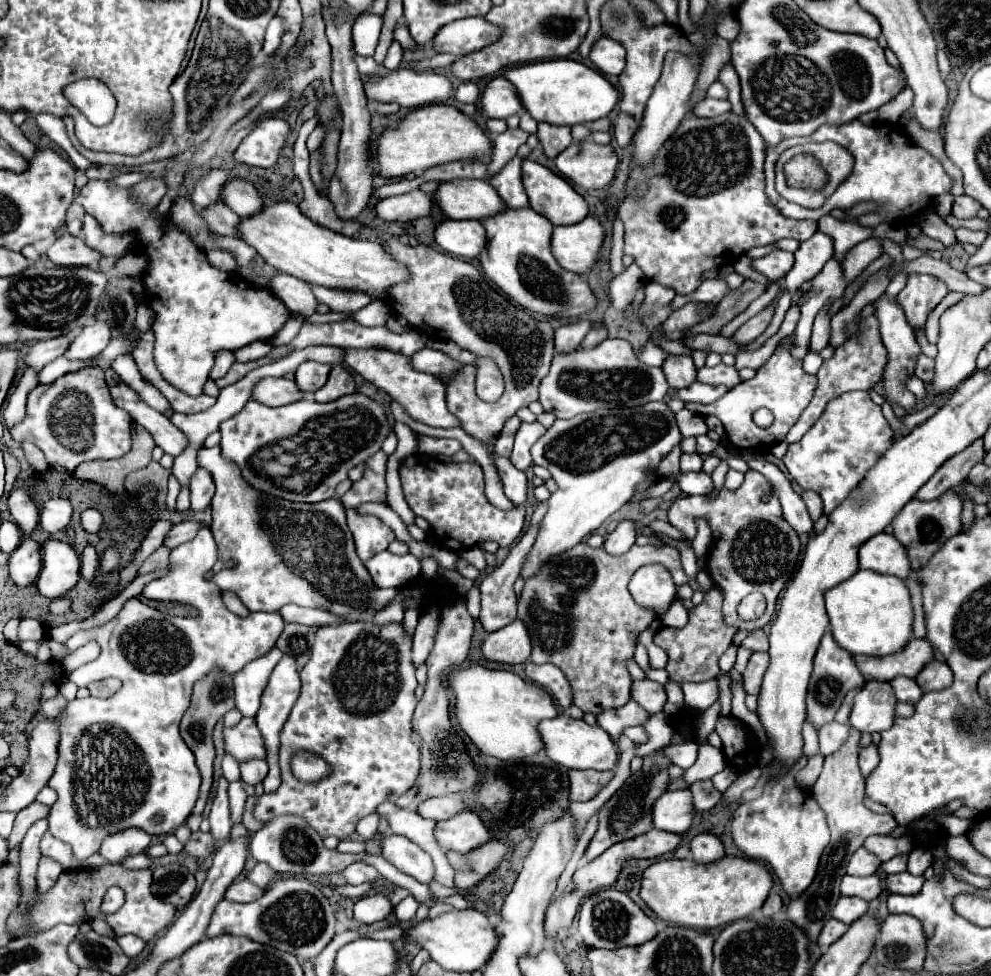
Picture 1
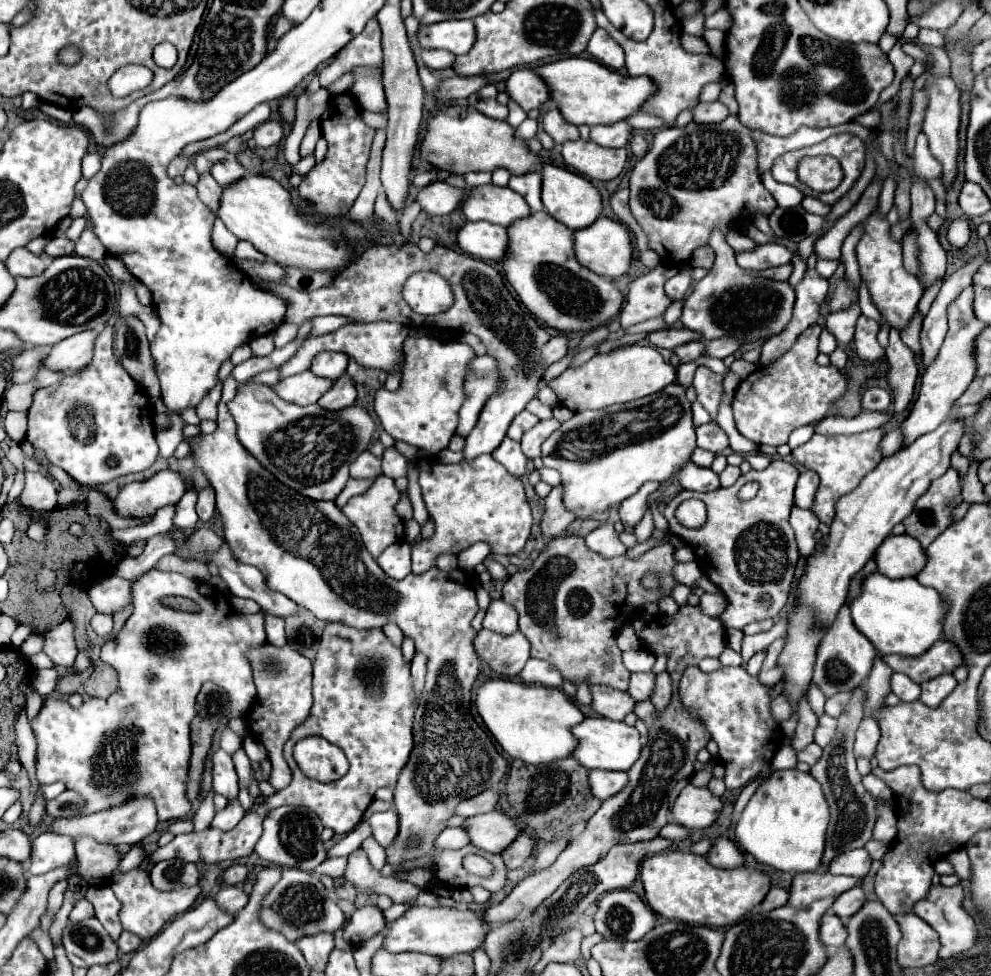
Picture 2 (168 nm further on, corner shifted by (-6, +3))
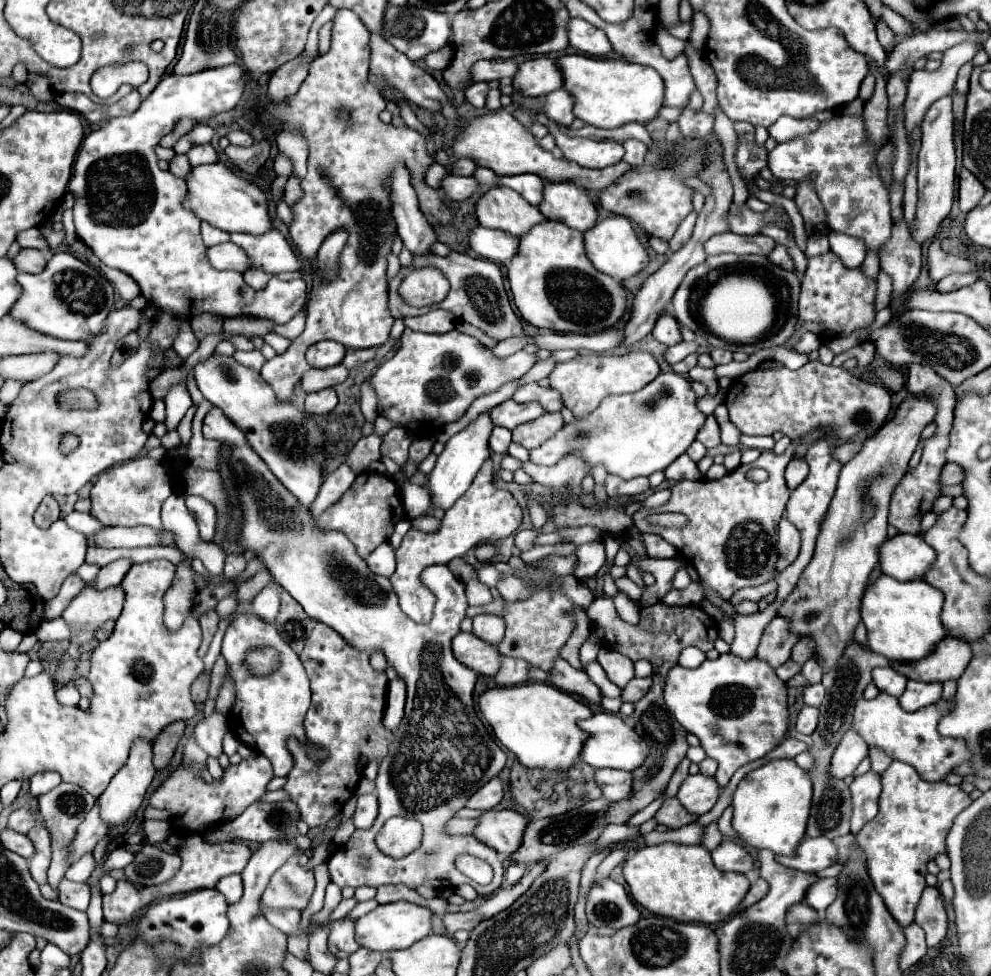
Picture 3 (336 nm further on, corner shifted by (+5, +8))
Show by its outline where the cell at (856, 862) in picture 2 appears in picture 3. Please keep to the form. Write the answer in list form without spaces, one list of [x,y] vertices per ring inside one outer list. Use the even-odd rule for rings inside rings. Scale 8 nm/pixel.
[[[805,837],[799,845],[797,857],[777,857],[785,867],[799,869],[803,873],[817,873],[833,863],[837,863],[837,847],[827,837]],[[821,867],[821,869],[809,869]]]

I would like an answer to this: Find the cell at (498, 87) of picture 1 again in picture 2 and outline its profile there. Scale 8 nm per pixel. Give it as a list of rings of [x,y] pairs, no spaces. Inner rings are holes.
[[[532,68],[514,70],[506,80],[506,92],[526,112],[532,108],[540,108],[550,98],[548,84]]]

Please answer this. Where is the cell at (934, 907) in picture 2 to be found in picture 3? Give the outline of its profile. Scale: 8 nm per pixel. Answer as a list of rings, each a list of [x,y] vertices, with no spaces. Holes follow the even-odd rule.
[[[927,887],[921,895],[921,901],[915,909],[915,923],[923,927],[927,935],[927,945],[939,945],[947,935],[947,911],[943,897],[937,887]]]

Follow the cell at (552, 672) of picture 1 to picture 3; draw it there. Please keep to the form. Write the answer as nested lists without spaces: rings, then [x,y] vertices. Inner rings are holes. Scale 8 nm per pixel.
[[[503,657],[501,669],[495,675],[495,681],[499,685],[507,685],[507,687],[521,685],[521,683],[527,683],[529,681],[529,671],[531,671],[531,665],[525,663],[525,659]]]

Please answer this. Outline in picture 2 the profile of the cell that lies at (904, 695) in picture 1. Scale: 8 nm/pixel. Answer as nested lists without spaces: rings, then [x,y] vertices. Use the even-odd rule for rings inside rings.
[[[894,672],[890,676],[890,688],[902,702],[914,702],[920,698],[920,684],[912,682],[912,678],[908,678],[906,674]]]

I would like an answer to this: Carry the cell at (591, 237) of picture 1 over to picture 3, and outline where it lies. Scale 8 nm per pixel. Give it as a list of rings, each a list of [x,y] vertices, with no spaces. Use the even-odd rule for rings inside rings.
[[[613,215],[613,217],[597,221],[591,229],[587,229],[583,233],[583,239],[585,239],[587,259],[593,263],[593,267],[597,267],[601,273],[613,277],[615,281],[625,281],[625,279],[637,275],[647,265],[645,247],[637,239],[631,221],[621,215]]]

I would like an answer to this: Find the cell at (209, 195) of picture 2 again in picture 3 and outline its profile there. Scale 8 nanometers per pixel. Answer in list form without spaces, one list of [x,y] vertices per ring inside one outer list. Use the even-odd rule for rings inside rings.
[[[177,155],[171,163],[169,163],[169,171],[181,179],[187,179],[187,175],[191,173],[191,163],[187,159],[187,155]]]

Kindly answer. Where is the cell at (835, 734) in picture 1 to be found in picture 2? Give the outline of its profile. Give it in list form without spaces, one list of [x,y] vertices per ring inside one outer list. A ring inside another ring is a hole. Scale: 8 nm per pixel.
[[[822,714],[820,722],[818,722],[818,728],[814,732],[814,742],[818,746],[826,746],[834,738],[834,732],[836,732],[836,718],[832,718],[828,714]]]

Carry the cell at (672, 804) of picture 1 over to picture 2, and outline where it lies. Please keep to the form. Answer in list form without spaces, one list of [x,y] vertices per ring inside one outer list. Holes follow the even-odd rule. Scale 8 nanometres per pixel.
[[[688,784],[676,804],[674,804],[674,822],[686,828],[708,828],[720,814],[722,800],[714,796],[706,786]]]

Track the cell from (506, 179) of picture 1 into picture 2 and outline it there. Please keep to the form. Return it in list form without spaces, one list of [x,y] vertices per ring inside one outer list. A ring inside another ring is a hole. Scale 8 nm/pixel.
[[[530,172],[530,174],[522,174],[522,176],[512,176],[510,184],[508,184],[514,192],[522,194],[526,198],[526,202],[530,204],[532,212],[540,212],[542,200],[540,200],[540,192],[542,192],[542,174],[540,172]]]

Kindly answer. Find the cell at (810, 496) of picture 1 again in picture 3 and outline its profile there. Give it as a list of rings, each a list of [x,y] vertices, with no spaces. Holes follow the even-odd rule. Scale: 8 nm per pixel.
[[[791,459],[791,463],[789,463],[787,469],[785,469],[787,487],[789,487],[791,491],[793,491],[795,487],[799,487],[799,485],[805,481],[807,473],[809,473],[809,467],[807,467],[807,463],[805,463],[803,459]]]

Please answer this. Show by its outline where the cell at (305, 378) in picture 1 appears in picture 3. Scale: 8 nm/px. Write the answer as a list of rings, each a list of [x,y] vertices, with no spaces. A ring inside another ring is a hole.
[[[321,341],[317,345],[311,345],[305,353],[307,363],[311,367],[333,367],[337,363],[341,363],[341,359],[345,357],[345,347],[335,343],[335,341]]]

